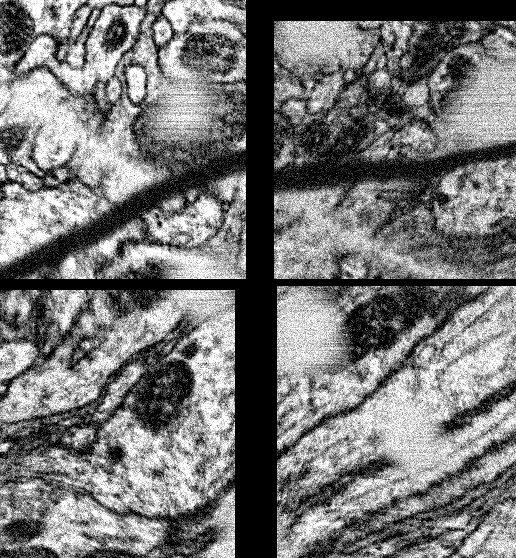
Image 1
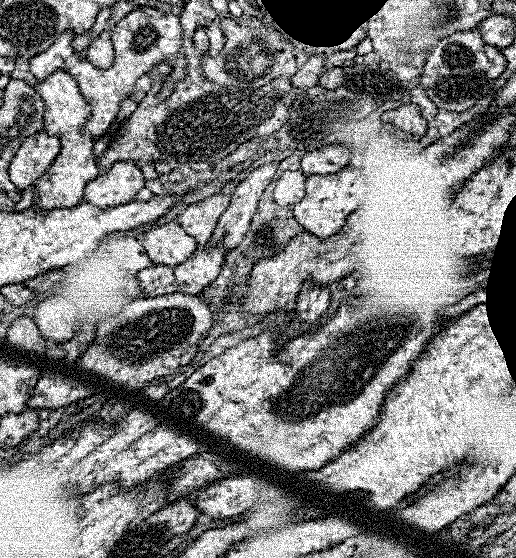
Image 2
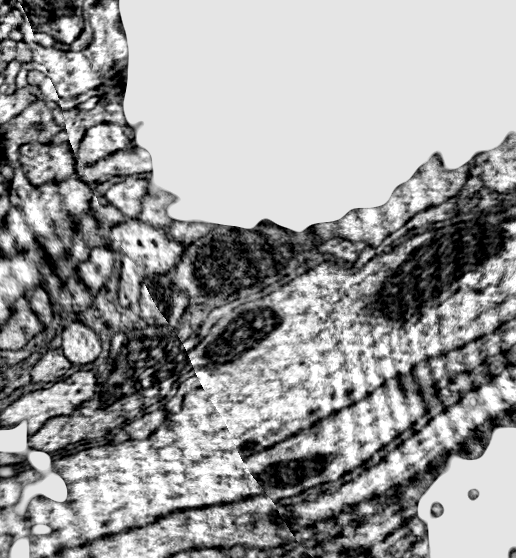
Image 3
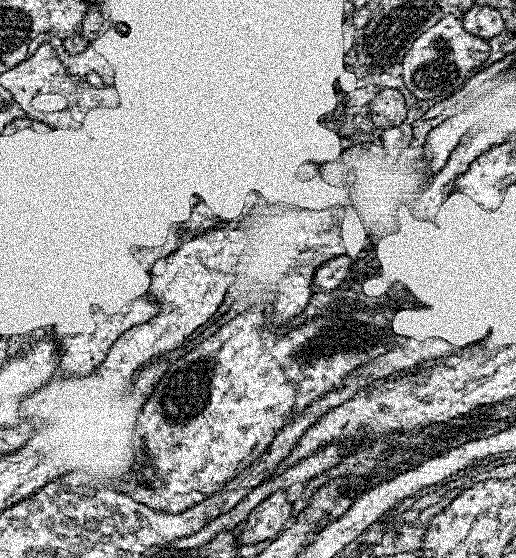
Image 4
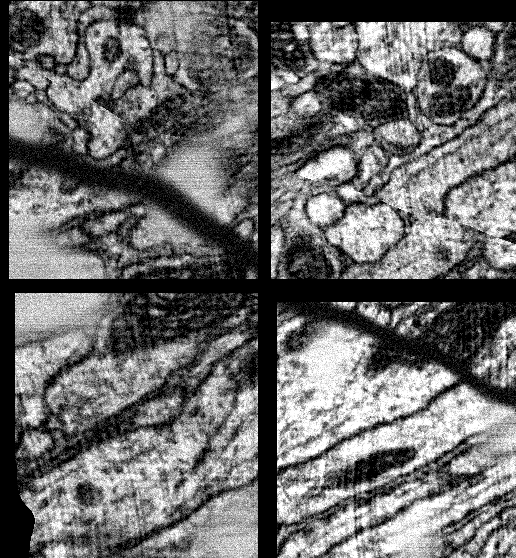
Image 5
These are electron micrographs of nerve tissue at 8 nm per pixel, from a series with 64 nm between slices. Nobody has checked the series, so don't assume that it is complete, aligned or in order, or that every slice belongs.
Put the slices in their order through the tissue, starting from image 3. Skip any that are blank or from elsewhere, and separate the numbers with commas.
3, 5, 2, 1, 4

